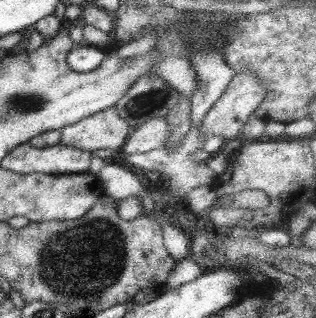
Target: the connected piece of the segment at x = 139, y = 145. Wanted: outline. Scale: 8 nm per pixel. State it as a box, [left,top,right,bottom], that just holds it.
[119,117,168,155]

